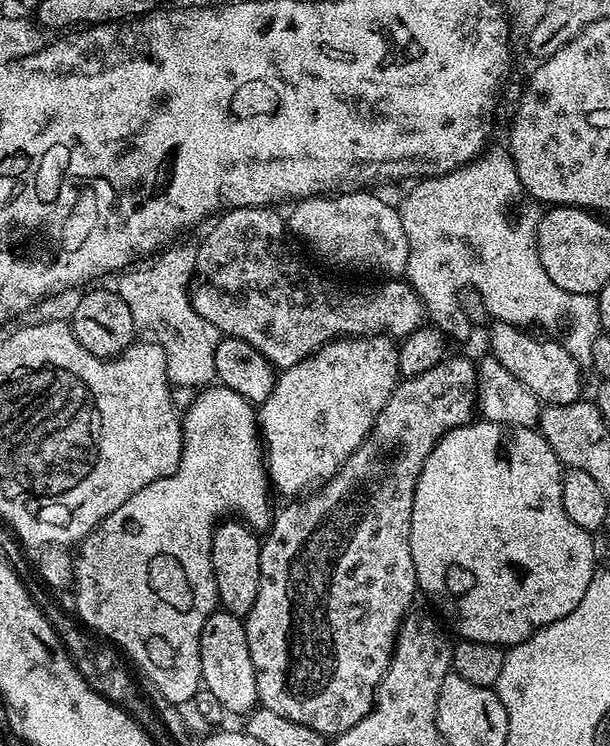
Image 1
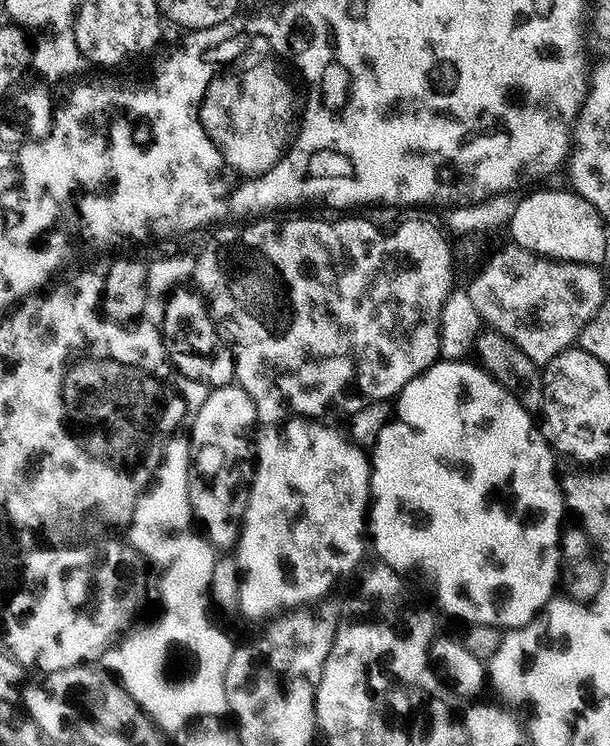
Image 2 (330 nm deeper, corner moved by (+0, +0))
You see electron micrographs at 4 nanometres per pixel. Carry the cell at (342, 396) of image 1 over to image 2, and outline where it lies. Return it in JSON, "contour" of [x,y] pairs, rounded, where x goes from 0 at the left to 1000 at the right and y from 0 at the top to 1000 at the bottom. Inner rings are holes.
{"contour":[[[474,560],[466,564],[462,570],[462,578],[466,578],[466,591],[461,595],[451,595],[446,591],[444,578],[433,576],[433,580],[425,580],[423,588],[416,595],[416,631],[413,634],[413,655],[407,660],[407,677],[403,678],[403,684],[400,685],[400,704],[393,706],[393,721],[387,727],[387,732],[384,736],[384,744],[387,751],[393,756],[393,812],[390,816],[392,824],[400,824],[407,831],[433,831],[431,834],[444,832],[448,828],[459,827],[475,820],[484,820],[487,818],[503,816],[507,812],[518,812],[511,810],[518,810],[525,803],[530,802],[531,798],[536,796],[538,792],[543,791],[544,787],[549,786],[551,782],[556,780],[562,772],[570,772],[577,765],[582,764],[584,760],[589,763],[592,760],[590,749],[597,745],[597,735],[600,740],[600,698],[603,694],[603,688],[607,685],[607,666],[610,664],[610,625],[607,621],[607,611],[602,605],[597,605],[592,601],[585,601],[570,587],[566,584],[562,578],[549,579],[544,574],[536,574],[531,570],[531,566],[520,566],[511,560]]]}

